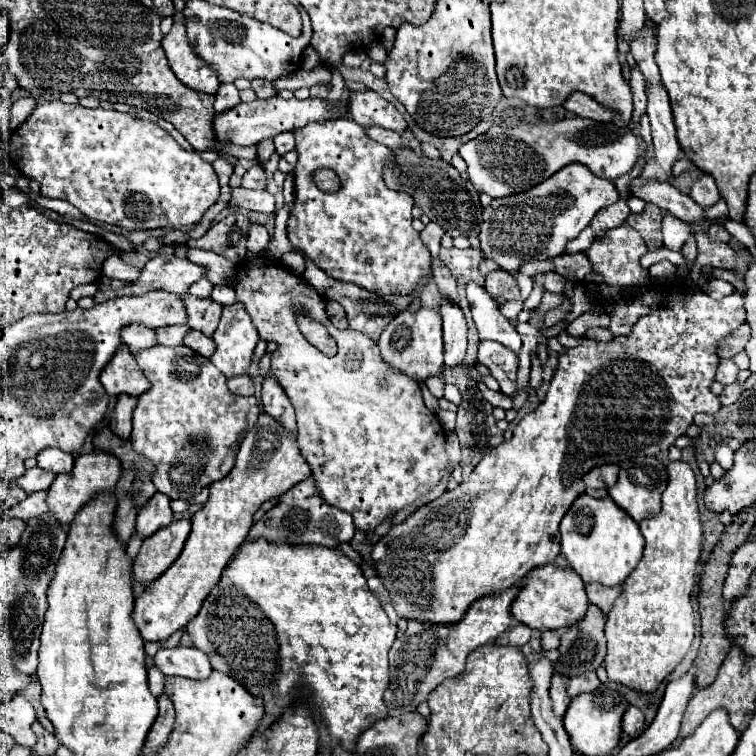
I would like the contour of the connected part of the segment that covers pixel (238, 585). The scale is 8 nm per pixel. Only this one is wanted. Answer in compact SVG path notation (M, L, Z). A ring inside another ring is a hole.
M265 540L241 544L197 616L187 624L187 632L193 646L209 656L213 670L231 676L249 694L261 698L271 718L283 716L303 690L307 704L317 708L329 736L343 750L355 752L359 734L389 714L383 694L389 688L387 654L397 626L389 622L377 596L367 588L361 568L339 548L277 546Z

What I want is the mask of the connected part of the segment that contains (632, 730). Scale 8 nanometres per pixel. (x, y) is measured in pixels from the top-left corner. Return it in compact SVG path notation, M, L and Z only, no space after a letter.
M629 706L623 716L623 732L635 736L645 726L645 714L637 706Z

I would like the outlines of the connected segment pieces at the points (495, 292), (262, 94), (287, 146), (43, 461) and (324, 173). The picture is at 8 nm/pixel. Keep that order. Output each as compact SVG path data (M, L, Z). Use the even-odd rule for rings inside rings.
M503 270L499 272L491 272L487 274L487 282L485 282L485 290L489 292L491 298L503 298L503 300L519 300L519 286L515 282L515 278Z
M253 80L251 82L251 88L255 90L257 98L269 98L269 96L275 96L275 88L271 82L265 82L265 80Z
M285 132L281 136L275 136L273 142L275 142L277 154L285 154L285 152L289 152L289 150L295 148L295 136L293 136L293 132Z
M45 448L41 454L37 454L37 462L41 470L53 472L53 474L69 474L73 468L73 456L67 452L61 452L59 448Z
M328 169L316 171L313 174L313 180L316 180L315 182L319 189L326 192L335 192L341 186L337 175L332 170Z

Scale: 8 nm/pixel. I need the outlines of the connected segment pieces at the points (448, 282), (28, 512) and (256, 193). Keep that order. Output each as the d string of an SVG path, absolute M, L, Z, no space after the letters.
M439 258L433 260L433 280L435 280L441 296L445 296L451 302L457 300L457 282L451 276L451 272L439 262Z
M33 492L23 502L19 502L13 508L9 508L5 512L5 516L15 516L15 518L21 518L21 520L37 518L37 516L41 516L41 514L47 512L47 508L45 508L45 496L47 496L47 492Z
M233 188L231 190L231 202L239 208L257 210L265 214L273 214L275 208L275 196L269 190L247 190L247 188Z

